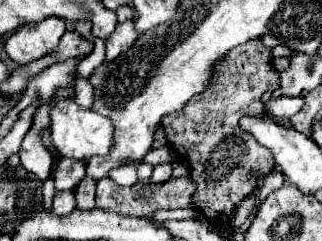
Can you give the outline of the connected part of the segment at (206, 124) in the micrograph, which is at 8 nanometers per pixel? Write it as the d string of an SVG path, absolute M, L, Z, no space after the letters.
M253 39L231 49L217 63L215 77L209 81L205 93L191 97L183 109L165 115L161 121L169 145L189 161L191 179L197 185L193 207L205 215L217 213L217 223L227 221L239 201L255 189L255 183L249 181L251 169L267 175L275 167L269 149L257 145L253 135L241 131L239 119L243 115L261 115L265 111L261 95L277 87L279 79L271 63L271 51L259 39Z

